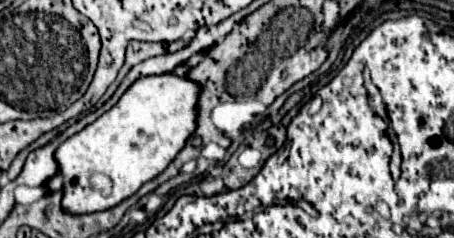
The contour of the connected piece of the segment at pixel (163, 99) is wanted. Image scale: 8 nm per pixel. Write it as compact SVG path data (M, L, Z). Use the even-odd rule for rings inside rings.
M174 74L138 78L126 90L126 94L118 100L118 104L114 108L110 108L106 114L102 114L94 124L88 124L84 130L70 136L54 152L54 158L56 158L58 168L60 168L60 176L62 176L62 182L64 182L62 210L66 214L74 214L74 216L102 212L102 210L114 208L122 200L136 194L142 184L154 180L176 158L176 154L186 144L188 136L194 132L196 104L198 104L198 84L188 80L188 78L180 78L180 76L174 76ZM94 172L104 172L112 178L114 186L112 186L110 196L102 196L100 192L96 192L88 186L88 178Z

